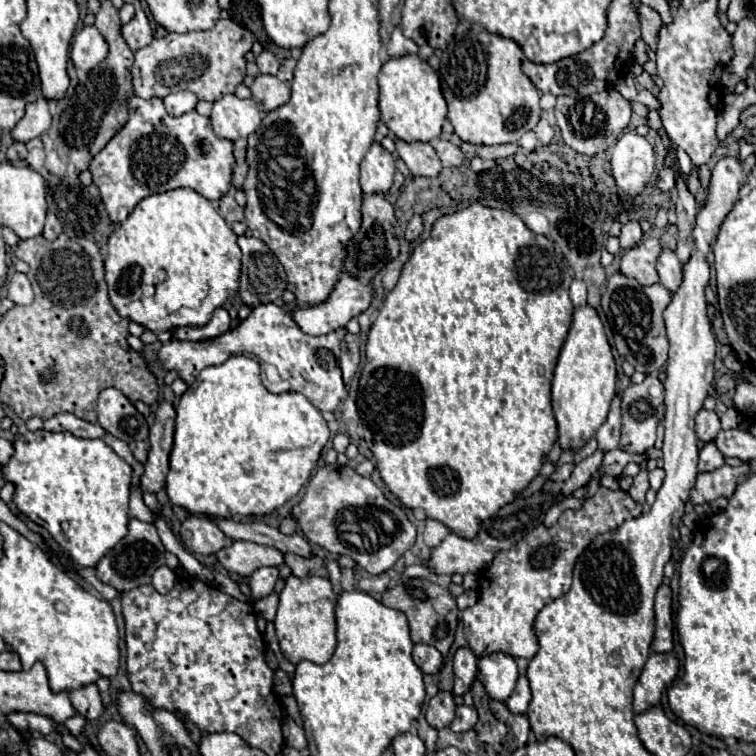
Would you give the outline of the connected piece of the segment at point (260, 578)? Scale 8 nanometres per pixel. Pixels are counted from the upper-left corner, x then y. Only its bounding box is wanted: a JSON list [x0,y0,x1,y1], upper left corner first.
[250,568,278,600]

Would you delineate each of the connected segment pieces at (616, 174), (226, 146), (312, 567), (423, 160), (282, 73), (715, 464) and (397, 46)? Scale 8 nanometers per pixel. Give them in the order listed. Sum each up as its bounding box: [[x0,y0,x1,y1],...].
[[610,132,654,196],[90,96,234,224],[284,552,328,578],[392,136,442,176],[276,58,297,82],[698,442,724,472],[388,28,418,56]]

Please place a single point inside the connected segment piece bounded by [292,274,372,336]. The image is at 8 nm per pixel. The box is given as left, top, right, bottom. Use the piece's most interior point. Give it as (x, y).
(348, 298)

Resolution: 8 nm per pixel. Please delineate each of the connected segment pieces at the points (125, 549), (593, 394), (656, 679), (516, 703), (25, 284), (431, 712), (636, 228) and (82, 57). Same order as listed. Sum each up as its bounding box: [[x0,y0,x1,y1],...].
[[94,518,164,592],[552,306,616,450],[634,652,678,712],[506,674,532,714],[8,272,34,304],[426,692,454,730],[620,220,642,248],[70,26,108,72]]

